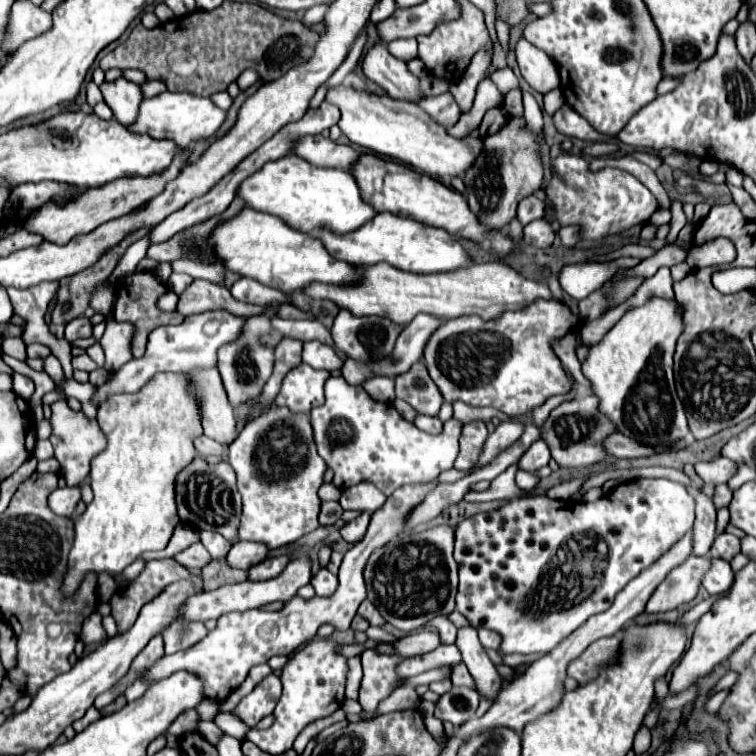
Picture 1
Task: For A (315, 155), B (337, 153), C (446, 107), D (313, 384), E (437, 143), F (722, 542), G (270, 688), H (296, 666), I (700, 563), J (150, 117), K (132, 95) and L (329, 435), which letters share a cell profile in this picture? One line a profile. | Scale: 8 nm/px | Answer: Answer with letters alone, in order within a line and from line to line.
A B
C
D
E
F
G
H
I
J
K
L

